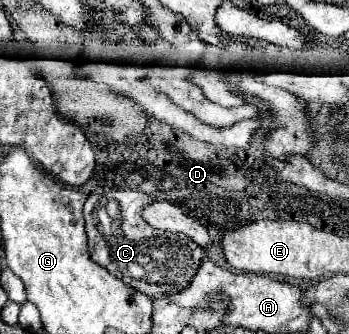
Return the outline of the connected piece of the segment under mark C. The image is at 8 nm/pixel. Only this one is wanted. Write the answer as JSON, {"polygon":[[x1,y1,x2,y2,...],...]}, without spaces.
{"polygon":[[108,190,102,196,92,194,88,202,84,204,84,218,86,218,86,234,88,234,88,252,90,258,106,268,110,274,120,278,124,284,144,292,150,298,166,298,168,294,180,292,182,288,188,286,188,282,194,278,198,272,198,266,204,258,204,248,198,244,186,240,184,236,176,236,170,232,160,232,152,226,148,226,142,218,140,212,144,206,154,202,152,196,136,190]]}

